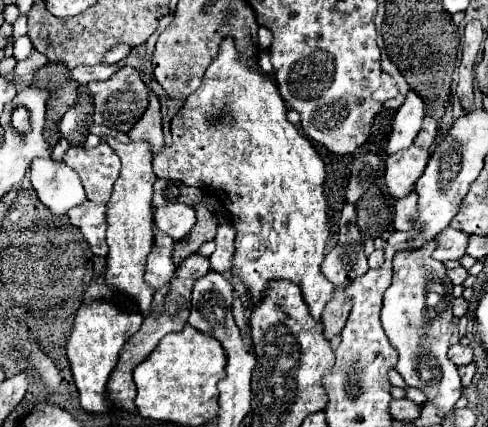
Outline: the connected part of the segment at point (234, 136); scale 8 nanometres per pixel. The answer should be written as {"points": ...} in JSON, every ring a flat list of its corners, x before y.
{"points":[[224,39,218,57,206,69,200,89,194,91,184,107,174,115,172,137,174,143,166,145,164,151,154,157,154,173,162,179,174,179,198,187,222,201,226,211,232,215,232,225,236,229,232,275,250,289,252,301,258,303,264,297,270,279,290,279,300,285,302,297,314,319,320,319,320,313,334,291,334,285,328,283,320,271,330,235,322,189,326,177,324,161,310,139,300,135,300,131,286,119,286,105,274,81,246,65,246,61,240,61,232,39]]}

